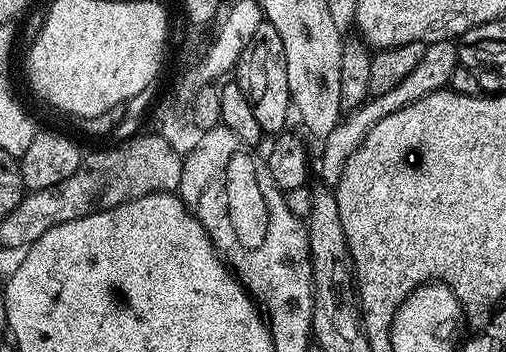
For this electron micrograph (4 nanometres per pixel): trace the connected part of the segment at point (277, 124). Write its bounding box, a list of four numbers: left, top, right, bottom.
[235,19,291,135]

